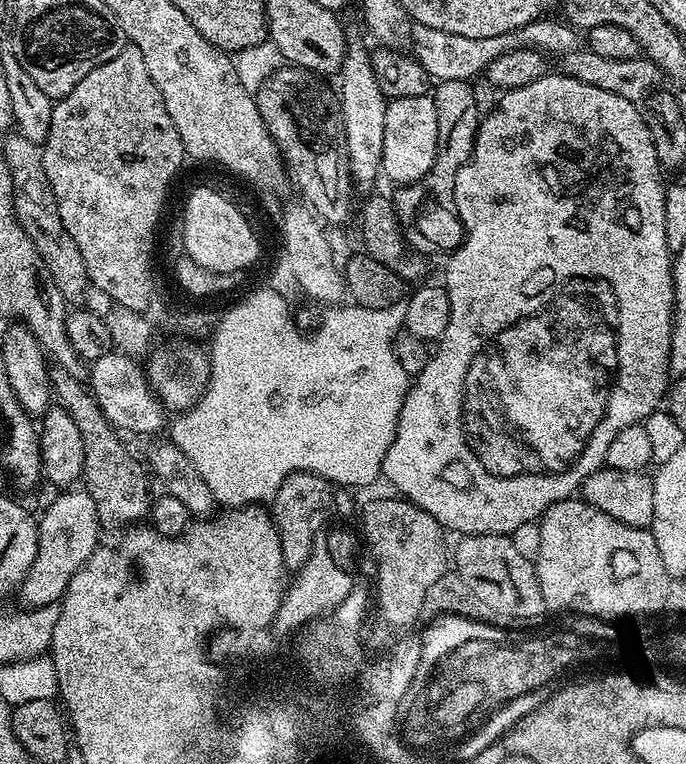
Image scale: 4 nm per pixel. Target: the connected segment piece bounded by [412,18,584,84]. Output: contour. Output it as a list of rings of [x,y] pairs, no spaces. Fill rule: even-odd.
[[[541,18],[535,20],[534,23],[519,27],[516,31],[507,31],[506,34],[484,39],[467,38],[435,30],[434,27],[418,26],[412,34],[412,46],[414,42],[412,54],[431,79],[435,81],[438,79],[439,82],[445,84],[450,81],[471,81],[479,73],[480,75],[485,73],[498,58],[514,53],[516,50],[538,49],[552,56],[581,51],[584,40],[577,29],[565,21],[556,22],[548,19]]]

